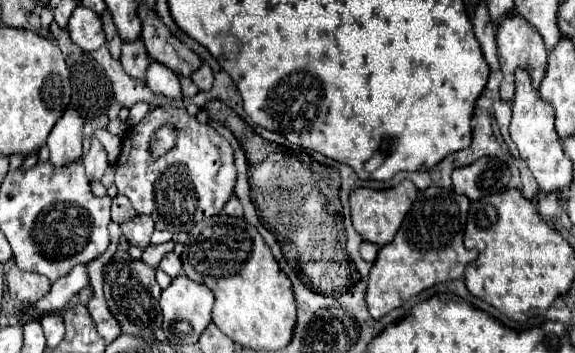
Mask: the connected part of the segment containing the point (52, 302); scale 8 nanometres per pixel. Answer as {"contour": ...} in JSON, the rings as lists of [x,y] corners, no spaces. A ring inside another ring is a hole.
{"contour":[[[76,265],[72,269],[72,273],[60,277],[56,283],[52,283],[52,289],[46,297],[42,297],[42,301],[38,301],[38,305],[28,305],[26,309],[32,311],[32,315],[42,315],[42,313],[56,313],[60,311],[64,305],[68,305],[70,301],[74,301],[74,297],[88,285],[88,269],[86,265]]]}

